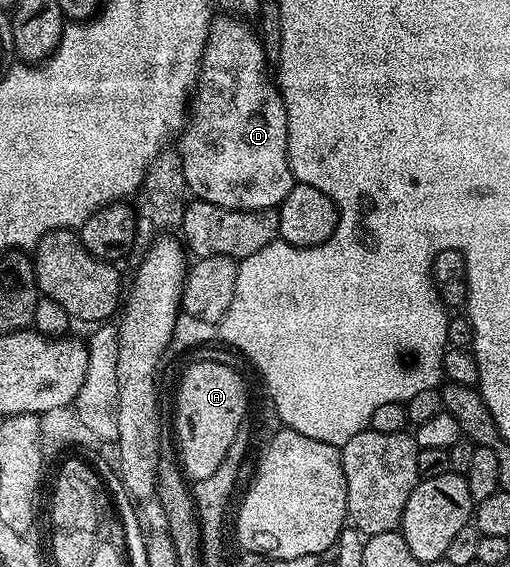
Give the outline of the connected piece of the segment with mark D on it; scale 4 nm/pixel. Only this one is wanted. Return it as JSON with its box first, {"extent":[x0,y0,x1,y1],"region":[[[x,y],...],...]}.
{"extent":[178,18,293,212],"region":[[[220,18],[213,19],[212,27],[208,30],[208,41],[204,44],[204,56],[200,59],[200,75],[196,77],[196,87],[194,89],[194,95],[190,100],[190,119],[185,123],[182,129],[182,135],[184,137],[180,140],[180,146],[178,146],[178,153],[180,156],[180,161],[182,162],[182,170],[184,171],[184,177],[186,178],[186,182],[188,183],[188,187],[190,189],[191,195],[198,200],[205,200],[206,202],[210,202],[214,206],[218,206],[219,208],[230,208],[233,212],[257,212],[258,210],[262,210],[263,208],[274,208],[279,209],[280,203],[284,201],[286,198],[286,194],[290,194],[290,190],[293,186],[292,179],[292,162],[290,159],[290,141],[288,138],[288,123],[286,122],[286,106],[284,105],[284,97],[280,95],[279,87],[274,83],[273,77],[272,80],[268,77],[268,56],[264,53],[264,44],[259,40],[258,37],[255,36],[254,33],[251,32],[250,29],[247,28],[247,23],[237,22],[232,18],[224,18],[228,20],[220,20]]]}

